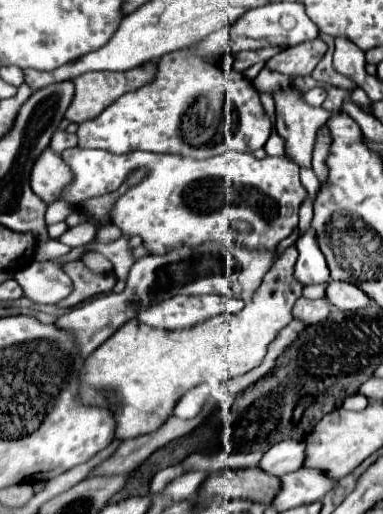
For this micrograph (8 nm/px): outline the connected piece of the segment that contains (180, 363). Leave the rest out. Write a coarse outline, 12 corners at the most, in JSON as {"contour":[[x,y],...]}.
{"contour":[[297,249],[239,313],[125,323],[83,363],[79,403],[115,439],[157,431],[203,381],[257,367],[293,317]]}

